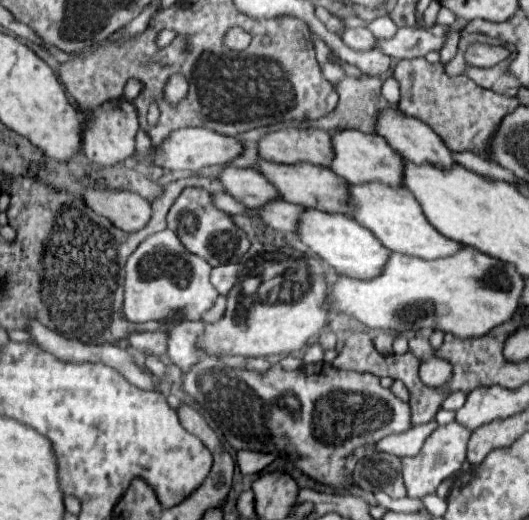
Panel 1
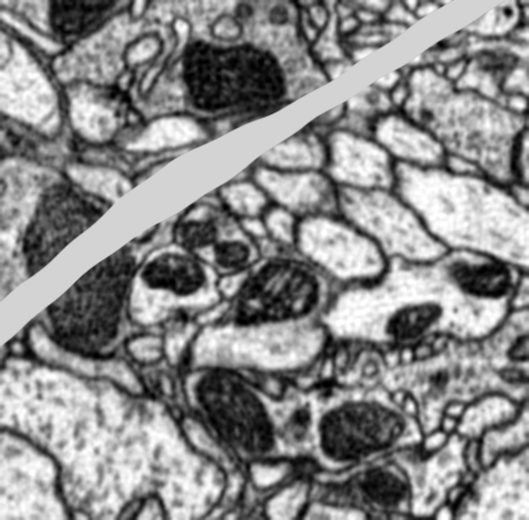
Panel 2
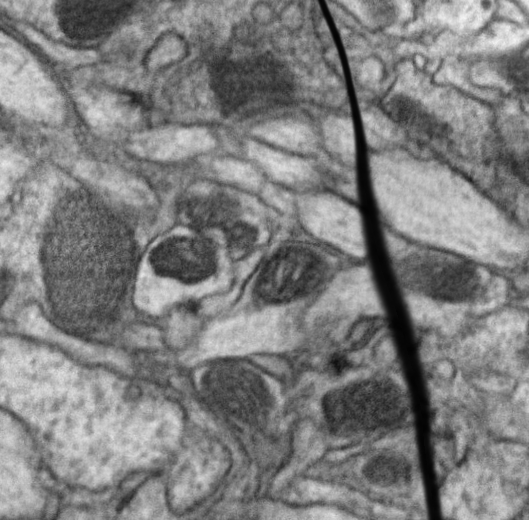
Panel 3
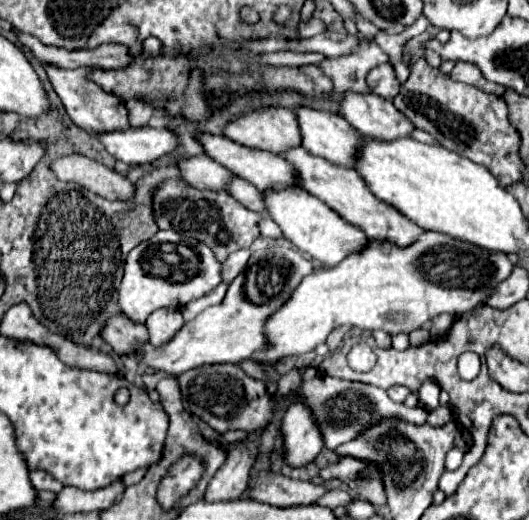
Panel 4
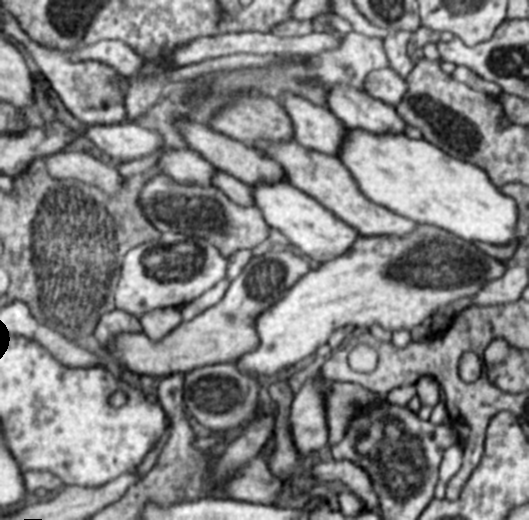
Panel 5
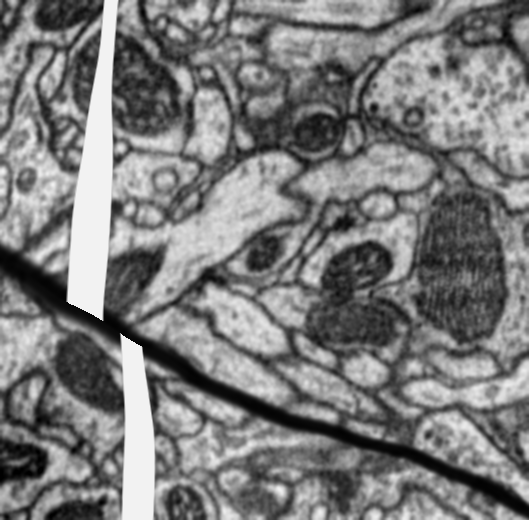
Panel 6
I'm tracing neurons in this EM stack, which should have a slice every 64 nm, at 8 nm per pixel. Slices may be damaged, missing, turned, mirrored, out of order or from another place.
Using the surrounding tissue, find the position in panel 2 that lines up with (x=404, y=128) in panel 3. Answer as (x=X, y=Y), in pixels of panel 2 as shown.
(x=428, y=136)

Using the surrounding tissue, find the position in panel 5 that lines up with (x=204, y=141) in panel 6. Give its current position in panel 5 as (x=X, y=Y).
(x=322, y=392)

